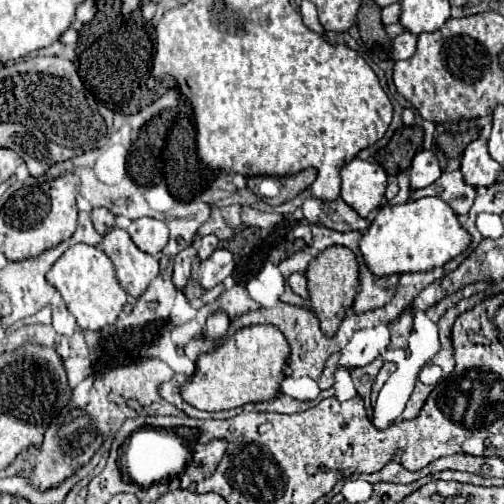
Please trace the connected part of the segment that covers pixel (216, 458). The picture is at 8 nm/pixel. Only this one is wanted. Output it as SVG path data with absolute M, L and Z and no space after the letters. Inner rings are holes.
M212 440L212 442L208 442L206 446L198 446L198 448L194 450L192 464L190 464L190 466L186 468L186 472L184 472L184 484L182 484L182 488L188 488L188 486L190 486L190 484L186 482L188 478L190 478L192 482L200 482L200 480L208 478L208 476L216 470L218 462L222 460L222 456L224 456L224 452L226 452L226 446L228 446L228 444L224 444L224 440Z

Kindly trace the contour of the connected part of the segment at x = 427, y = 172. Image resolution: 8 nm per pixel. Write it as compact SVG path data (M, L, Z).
M422 150L414 156L412 166L410 166L410 188L418 190L418 188L426 188L432 182L436 182L440 178L440 164L438 158L432 150Z

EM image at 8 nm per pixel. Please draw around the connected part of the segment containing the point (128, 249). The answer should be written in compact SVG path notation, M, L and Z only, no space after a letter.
M122 228L108 232L100 248L112 260L120 286L134 298L138 298L160 272L158 260L142 252Z

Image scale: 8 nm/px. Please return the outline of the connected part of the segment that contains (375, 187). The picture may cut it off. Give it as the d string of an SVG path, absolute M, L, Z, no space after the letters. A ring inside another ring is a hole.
M354 158L342 168L342 192L340 198L352 206L362 218L368 218L380 208L388 176L380 164Z

